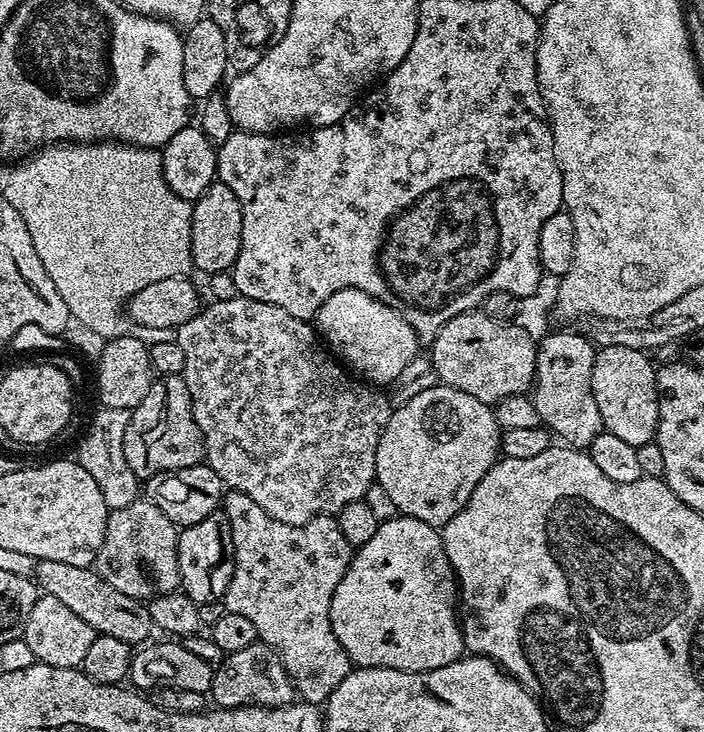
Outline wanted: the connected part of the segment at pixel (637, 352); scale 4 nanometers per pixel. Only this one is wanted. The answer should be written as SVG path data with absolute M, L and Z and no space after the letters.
M605 343L597 351L592 371L594 402L598 402L604 431L630 442L635 448L653 443L658 426L660 395L656 389L656 368L647 358L641 349Z

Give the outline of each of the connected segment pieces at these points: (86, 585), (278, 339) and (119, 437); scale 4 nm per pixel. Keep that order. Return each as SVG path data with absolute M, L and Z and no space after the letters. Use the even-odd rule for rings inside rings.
M49 559L39 560L32 575L37 589L43 594L63 602L71 611L82 618L99 635L112 636L129 646L147 641L154 630L148 609L139 601L130 598L100 577L93 567L76 567L66 562Z
M236 295L229 300L212 300L208 305L201 307L194 318L190 318L181 326L175 329L174 339L178 346L182 346L182 354L186 358L186 366L182 373L186 382L186 390L190 390L190 398L192 399L192 409L194 410L194 422L198 422L198 430L204 436L204 454L206 462L214 470L214 474L218 474L218 478L222 478L225 489L241 492L246 494L246 498L254 498L254 502L258 502L258 506L262 506L262 510L266 510L266 514L270 514L270 518L278 518L278 522L286 522L287 524L305 524L310 522L310 518L315 516L330 516L342 510L342 506L346 506L355 500L363 500L367 497L369 488L373 487L376 479L376 451L378 450L378 442L384 433L384 427L388 425L388 419L392 417L394 408L390 403L387 395L383 396L379 387L373 386L363 379L357 378L325 345L322 343L321 337L318 335L315 327L309 321L294 318L294 314L286 314L286 310L282 310L278 306L274 306L270 302L258 302L251 300L245 296Z
M97 407L92 421L88 424L88 433L80 440L80 456L78 462L98 482L98 490L102 490L102 498L109 510L130 506L141 495L141 481L130 470L124 453L124 434L128 425L129 409Z

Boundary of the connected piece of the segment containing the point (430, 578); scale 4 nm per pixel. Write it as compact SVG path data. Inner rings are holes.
M397 514L392 519L381 522L378 530L374 530L374 538L370 538L370 542L366 542L361 548L355 549L342 582L338 582L338 590L334 590L334 598L328 613L334 630L334 638L338 638L342 650L346 650L353 665L362 668L393 668L403 672L429 672L438 666L446 666L450 662L460 659L466 652L464 635L460 633L458 619L458 585L450 562L446 558L443 535L433 525L422 522L413 516Z

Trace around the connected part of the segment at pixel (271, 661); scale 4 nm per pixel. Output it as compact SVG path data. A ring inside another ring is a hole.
M254 643L246 650L227 653L212 674L210 699L216 708L281 708L297 699L296 688L286 674L286 666L268 644Z

